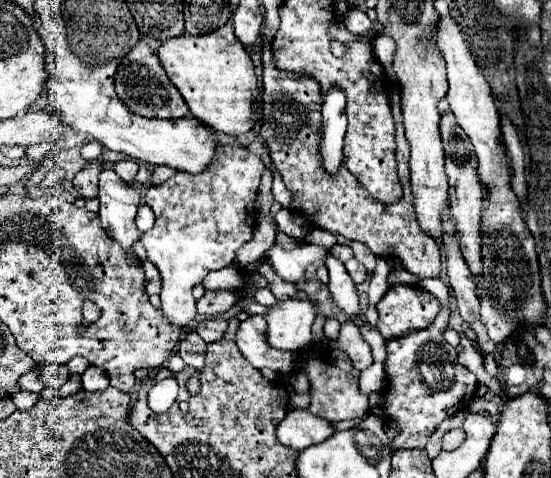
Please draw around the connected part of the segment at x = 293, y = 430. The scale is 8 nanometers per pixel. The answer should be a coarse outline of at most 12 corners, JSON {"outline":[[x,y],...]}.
{"outline":[[288,411],[276,429],[278,441],[294,451],[322,443],[330,423]]}

